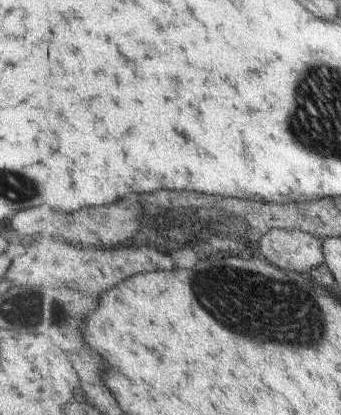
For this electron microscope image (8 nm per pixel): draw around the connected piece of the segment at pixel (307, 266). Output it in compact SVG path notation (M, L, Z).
M276 228L266 232L259 240L262 257L286 272L304 273L325 263L322 238L313 239L313 235L298 230Z

